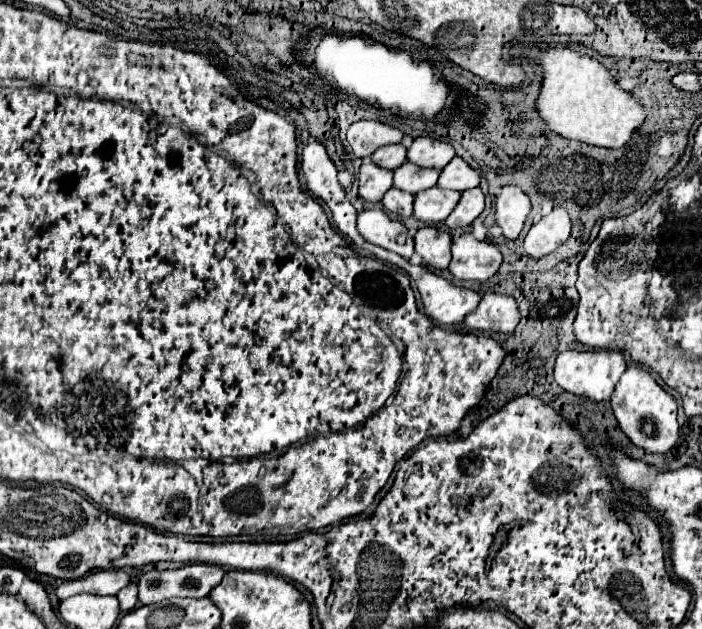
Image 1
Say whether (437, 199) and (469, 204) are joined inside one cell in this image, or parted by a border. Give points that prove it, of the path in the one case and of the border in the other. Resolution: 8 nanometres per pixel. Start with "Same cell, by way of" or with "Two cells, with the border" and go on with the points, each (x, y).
Two cells, with the border (444, 222), (449, 217), (449, 214), (453, 212), (455, 206), (457, 206), (457, 204), (459, 203), (462, 193)

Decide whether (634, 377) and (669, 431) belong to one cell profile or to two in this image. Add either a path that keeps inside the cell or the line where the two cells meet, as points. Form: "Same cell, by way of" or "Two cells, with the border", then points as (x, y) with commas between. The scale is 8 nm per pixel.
Same cell, by way of (654, 401)

